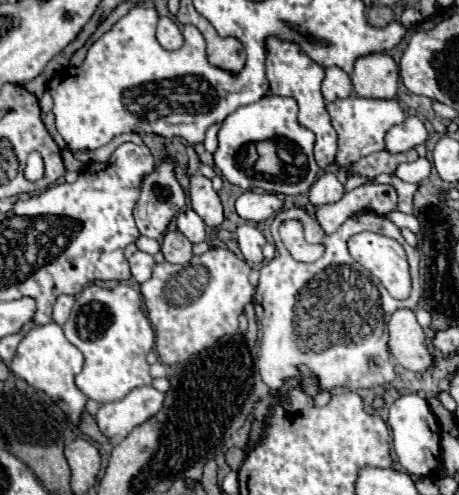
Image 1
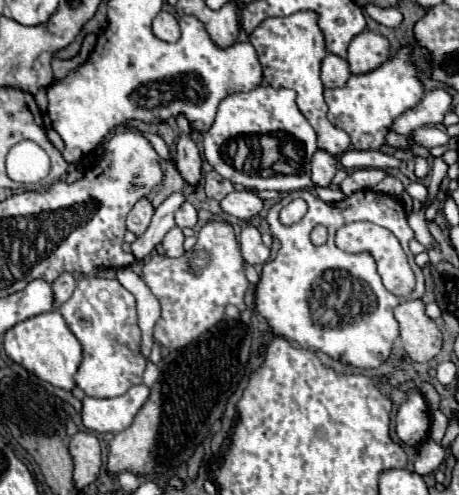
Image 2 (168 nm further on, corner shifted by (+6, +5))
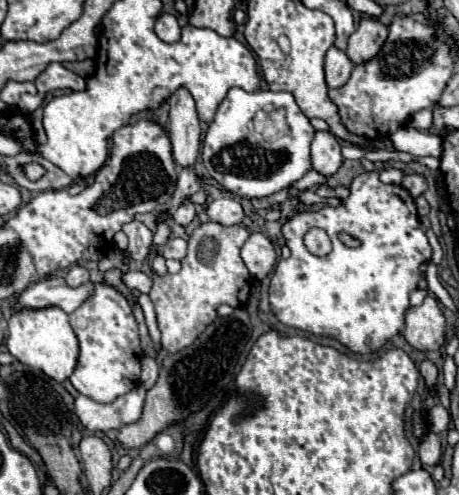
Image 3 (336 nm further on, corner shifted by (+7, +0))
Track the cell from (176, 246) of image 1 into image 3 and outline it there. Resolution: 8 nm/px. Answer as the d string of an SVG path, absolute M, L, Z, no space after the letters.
M171 238L163 246L163 258L173 258L173 260L183 260L187 254L187 242L183 238Z

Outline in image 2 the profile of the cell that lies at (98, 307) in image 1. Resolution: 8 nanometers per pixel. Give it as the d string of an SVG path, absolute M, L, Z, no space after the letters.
M96 275L82 277L72 297L60 307L60 313L84 351L74 381L86 395L118 397L132 385L142 383L146 359L140 353L136 299L128 289L124 289L116 279L100 279Z

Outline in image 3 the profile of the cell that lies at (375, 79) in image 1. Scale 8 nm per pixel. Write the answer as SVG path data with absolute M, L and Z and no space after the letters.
M365 16L361 18L357 30L349 36L347 56L351 58L351 62L363 64L379 52L385 38L387 38L387 26L379 18Z

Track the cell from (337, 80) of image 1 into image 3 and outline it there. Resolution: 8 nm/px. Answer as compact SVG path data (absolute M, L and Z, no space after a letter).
M331 46L325 54L325 78L327 78L327 86L329 88L339 88L349 80L349 74L353 70L353 62L349 60L349 56L343 50L337 50L335 46Z

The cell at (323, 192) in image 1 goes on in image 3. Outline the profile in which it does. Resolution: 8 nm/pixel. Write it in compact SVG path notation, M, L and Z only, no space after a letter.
M327 130L315 132L315 138L311 142L311 160L313 168L323 176L333 176L339 170L339 166L343 164L341 144L331 132Z

